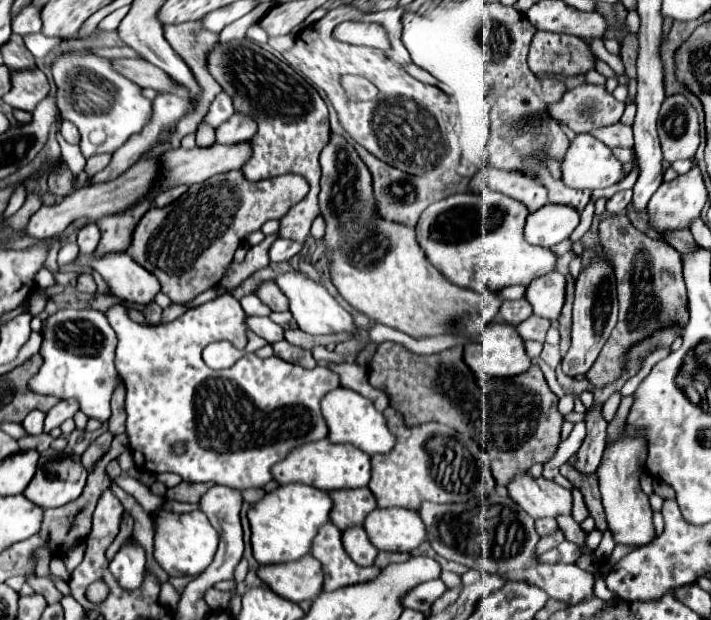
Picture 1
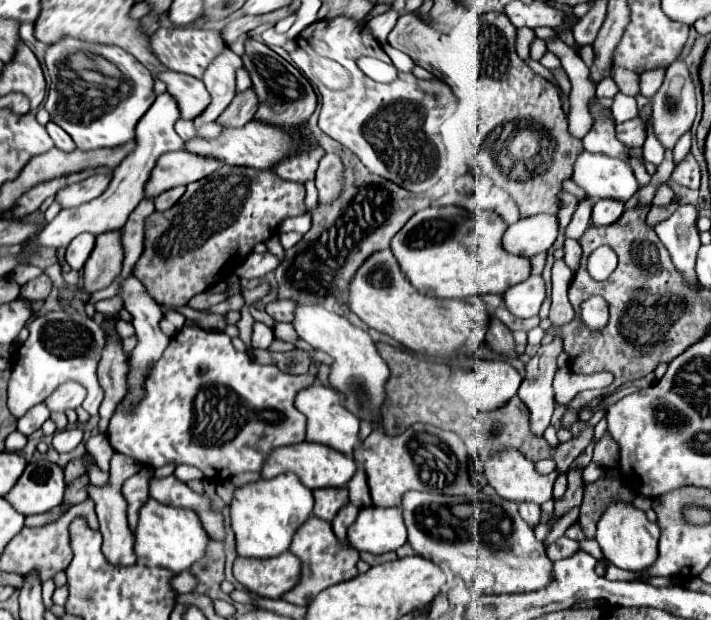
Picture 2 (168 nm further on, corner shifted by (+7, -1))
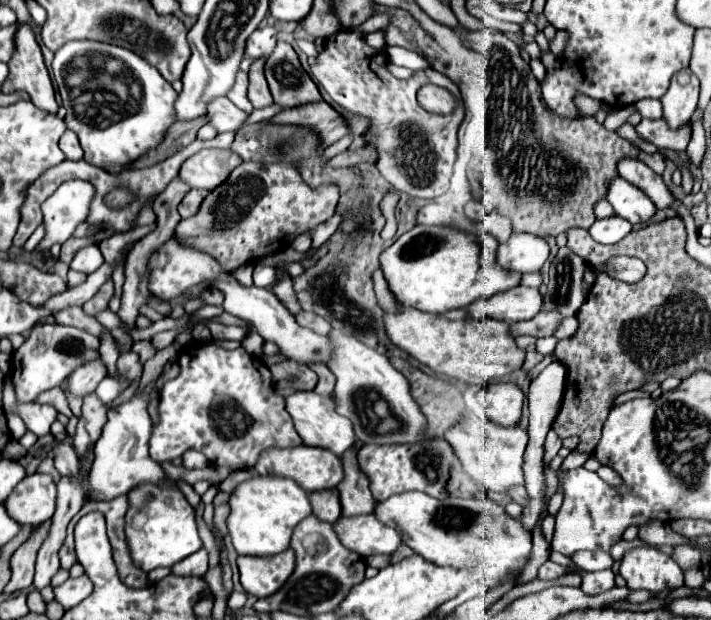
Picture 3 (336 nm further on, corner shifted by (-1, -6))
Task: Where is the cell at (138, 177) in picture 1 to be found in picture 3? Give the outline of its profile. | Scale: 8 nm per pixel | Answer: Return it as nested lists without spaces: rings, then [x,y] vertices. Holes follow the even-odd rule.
[[[200,150],[182,164],[178,178],[182,178],[190,188],[212,190],[240,164],[242,158],[232,150]]]

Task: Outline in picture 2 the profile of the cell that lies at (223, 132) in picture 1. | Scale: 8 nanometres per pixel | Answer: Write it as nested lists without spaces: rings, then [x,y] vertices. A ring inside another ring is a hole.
[[[250,87],[246,91],[238,93],[234,97],[234,101],[230,103],[230,107],[218,119],[222,119],[224,127],[230,127],[230,125],[242,127],[254,117],[256,109],[258,109],[258,97],[256,97],[256,91]]]

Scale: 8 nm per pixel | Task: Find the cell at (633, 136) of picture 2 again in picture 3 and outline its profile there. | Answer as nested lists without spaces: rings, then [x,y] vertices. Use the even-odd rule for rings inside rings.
[[[642,118],[642,122],[636,126],[636,134],[640,140],[652,142],[660,150],[684,152],[690,142],[690,128],[688,126],[684,126],[680,130],[670,130],[662,118],[660,120]]]

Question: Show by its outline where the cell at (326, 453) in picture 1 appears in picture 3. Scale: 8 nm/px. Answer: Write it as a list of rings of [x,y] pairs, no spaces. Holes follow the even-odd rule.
[[[296,446],[296,448],[270,448],[260,454],[258,464],[254,468],[260,476],[286,476],[296,480],[306,492],[336,488],[344,478],[344,466],[338,456],[334,456],[330,450],[324,448],[312,448],[312,446]]]

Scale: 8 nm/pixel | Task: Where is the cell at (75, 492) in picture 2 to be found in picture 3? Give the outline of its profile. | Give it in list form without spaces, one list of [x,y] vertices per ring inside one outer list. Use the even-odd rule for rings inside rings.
[[[46,520],[44,524],[40,524],[36,528],[36,532],[32,532],[32,536],[12,554],[10,558],[10,570],[12,570],[12,578],[10,582],[4,586],[4,596],[10,596],[18,590],[24,590],[32,584],[34,578],[34,562],[36,562],[36,554],[38,548],[42,546],[42,542],[48,536],[48,528],[50,528],[52,520]]]

